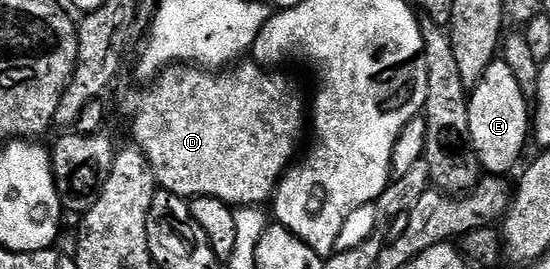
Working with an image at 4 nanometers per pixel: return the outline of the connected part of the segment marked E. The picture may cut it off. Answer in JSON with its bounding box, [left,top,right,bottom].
[469,58,533,174]

